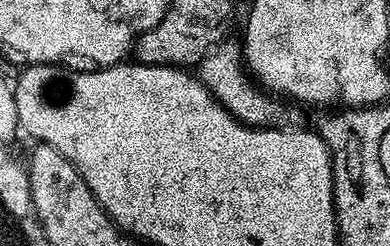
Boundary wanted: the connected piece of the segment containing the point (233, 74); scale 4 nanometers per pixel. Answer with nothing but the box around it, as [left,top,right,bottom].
[198,40,285,128]

